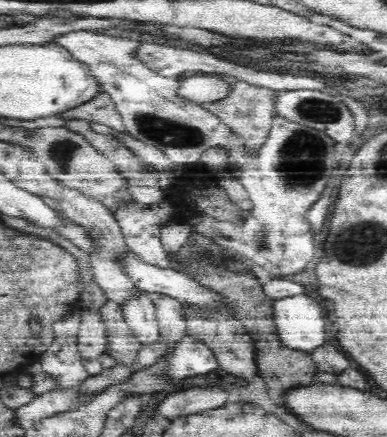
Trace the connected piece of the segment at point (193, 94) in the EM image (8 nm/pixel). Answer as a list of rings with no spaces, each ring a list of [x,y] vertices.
[[[198,75],[186,81],[180,81],[180,96],[198,103],[200,100],[215,100],[224,97],[230,89],[218,77],[211,75]]]

